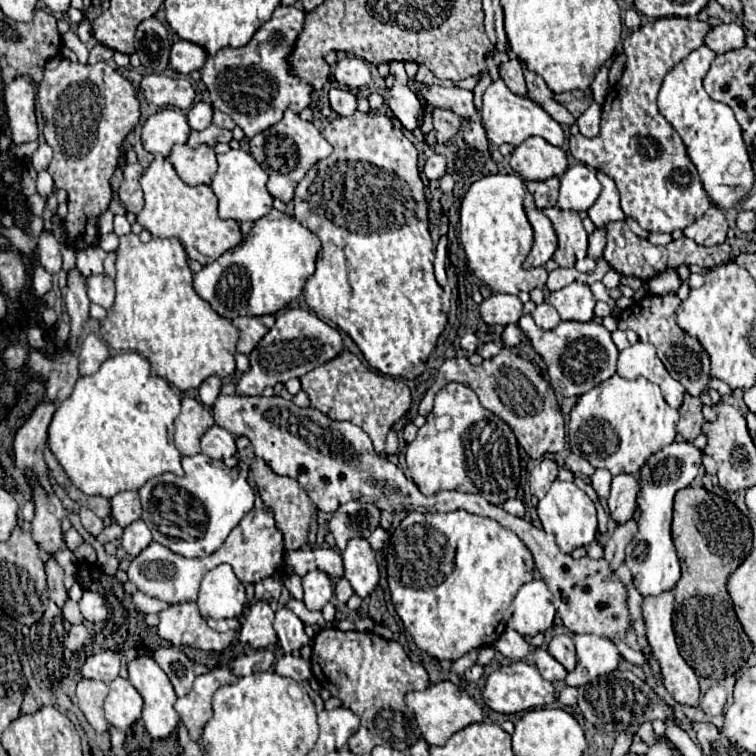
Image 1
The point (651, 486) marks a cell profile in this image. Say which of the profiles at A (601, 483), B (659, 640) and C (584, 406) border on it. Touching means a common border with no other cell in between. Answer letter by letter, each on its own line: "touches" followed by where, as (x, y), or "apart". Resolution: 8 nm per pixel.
A: apart
B: touches (658, 594)
C: touches (652, 454)

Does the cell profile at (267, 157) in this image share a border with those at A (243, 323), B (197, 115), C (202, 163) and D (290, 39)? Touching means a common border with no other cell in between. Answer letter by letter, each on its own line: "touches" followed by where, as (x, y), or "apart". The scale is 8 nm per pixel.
A: apart
B: apart
C: apart
D: touches (277, 123)

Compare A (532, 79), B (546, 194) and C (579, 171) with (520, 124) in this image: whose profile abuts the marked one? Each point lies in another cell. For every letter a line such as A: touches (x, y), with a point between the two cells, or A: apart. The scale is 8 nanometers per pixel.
A: touches (542, 109)
B: apart
C: apart

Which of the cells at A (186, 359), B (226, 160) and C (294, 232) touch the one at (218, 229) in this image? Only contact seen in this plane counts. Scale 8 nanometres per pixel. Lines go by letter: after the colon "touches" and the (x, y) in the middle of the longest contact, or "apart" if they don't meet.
A: touches (178, 239)
B: touches (217, 207)
C: touches (224, 252)

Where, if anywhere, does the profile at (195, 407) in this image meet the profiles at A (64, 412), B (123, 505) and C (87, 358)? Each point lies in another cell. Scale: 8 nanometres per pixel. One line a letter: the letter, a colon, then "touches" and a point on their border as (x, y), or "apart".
A: touches (174, 428)
B: apart
C: apart

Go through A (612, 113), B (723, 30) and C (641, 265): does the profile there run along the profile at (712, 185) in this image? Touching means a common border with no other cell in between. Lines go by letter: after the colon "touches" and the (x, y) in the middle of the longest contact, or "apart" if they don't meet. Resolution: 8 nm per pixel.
A: touches (677, 131)
B: touches (710, 49)
C: apart

